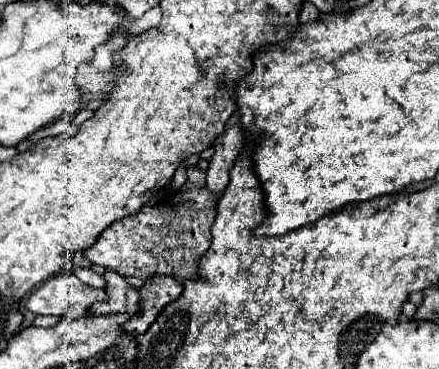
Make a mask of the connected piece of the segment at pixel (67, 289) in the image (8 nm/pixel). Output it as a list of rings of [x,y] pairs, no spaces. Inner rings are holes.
[[[73,273],[57,275],[37,287],[25,307],[35,315],[59,315],[59,317],[85,317],[87,309],[95,301],[105,301],[105,291],[95,289],[79,281]]]

